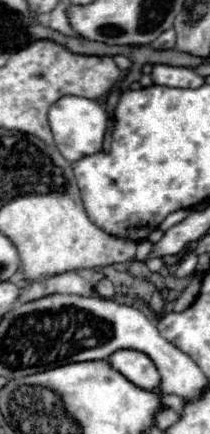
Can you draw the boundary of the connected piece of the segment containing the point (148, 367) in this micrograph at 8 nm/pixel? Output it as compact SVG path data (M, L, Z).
M133 349L115 351L109 357L109 363L137 387L153 391L161 385L161 377L155 363L141 351L133 351Z

